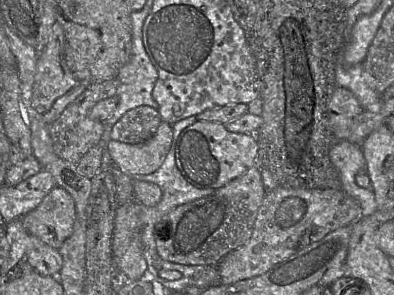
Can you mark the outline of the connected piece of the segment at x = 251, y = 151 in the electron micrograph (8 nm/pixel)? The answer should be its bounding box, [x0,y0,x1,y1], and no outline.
[175,120,258,189]

